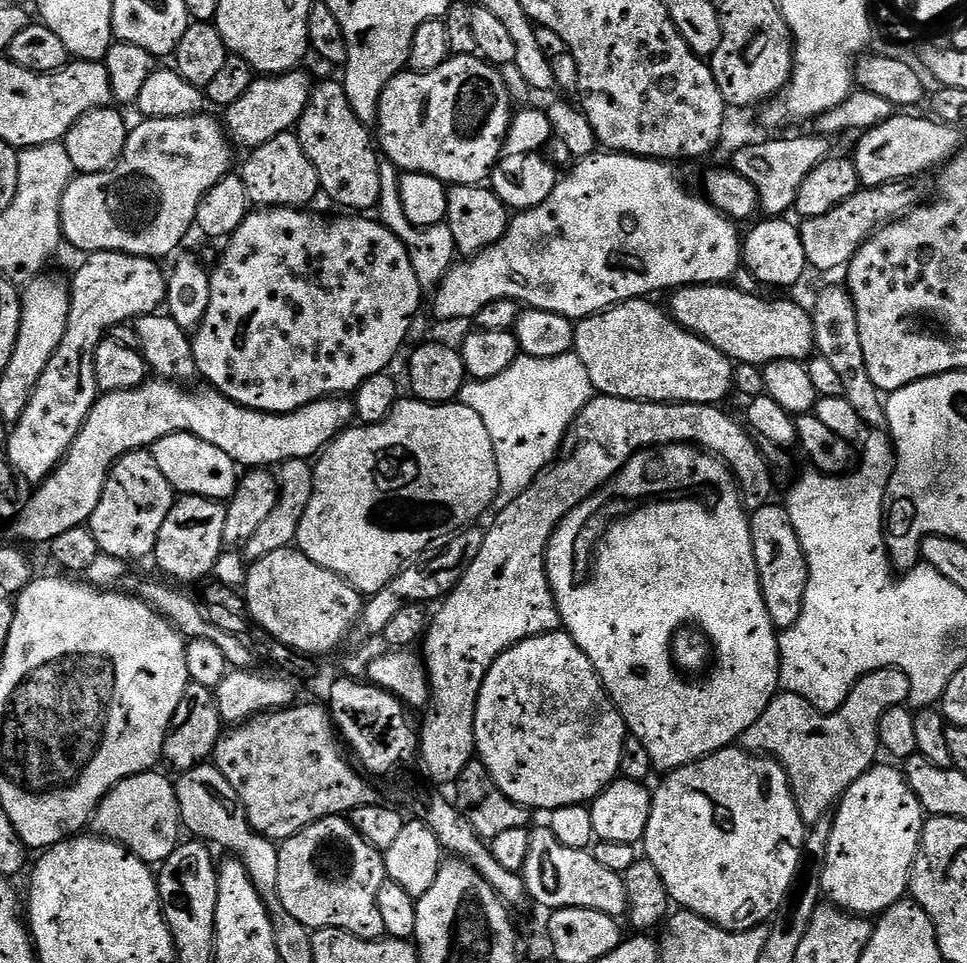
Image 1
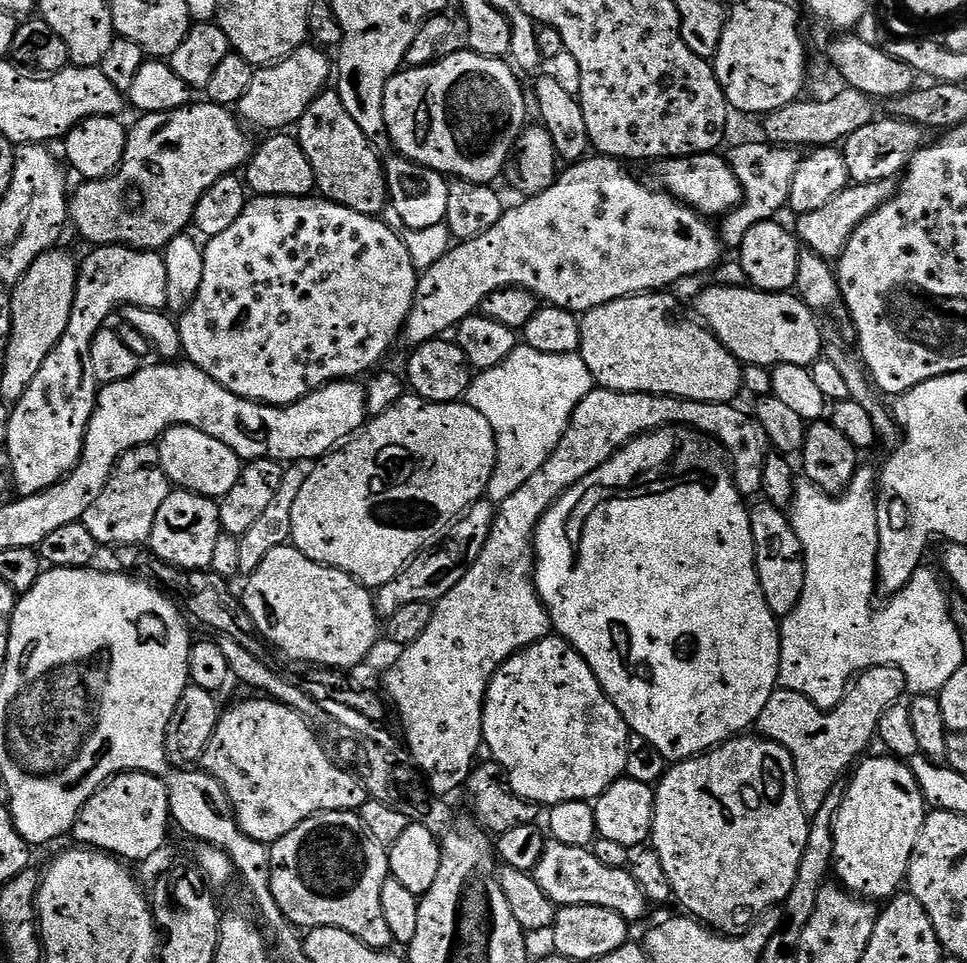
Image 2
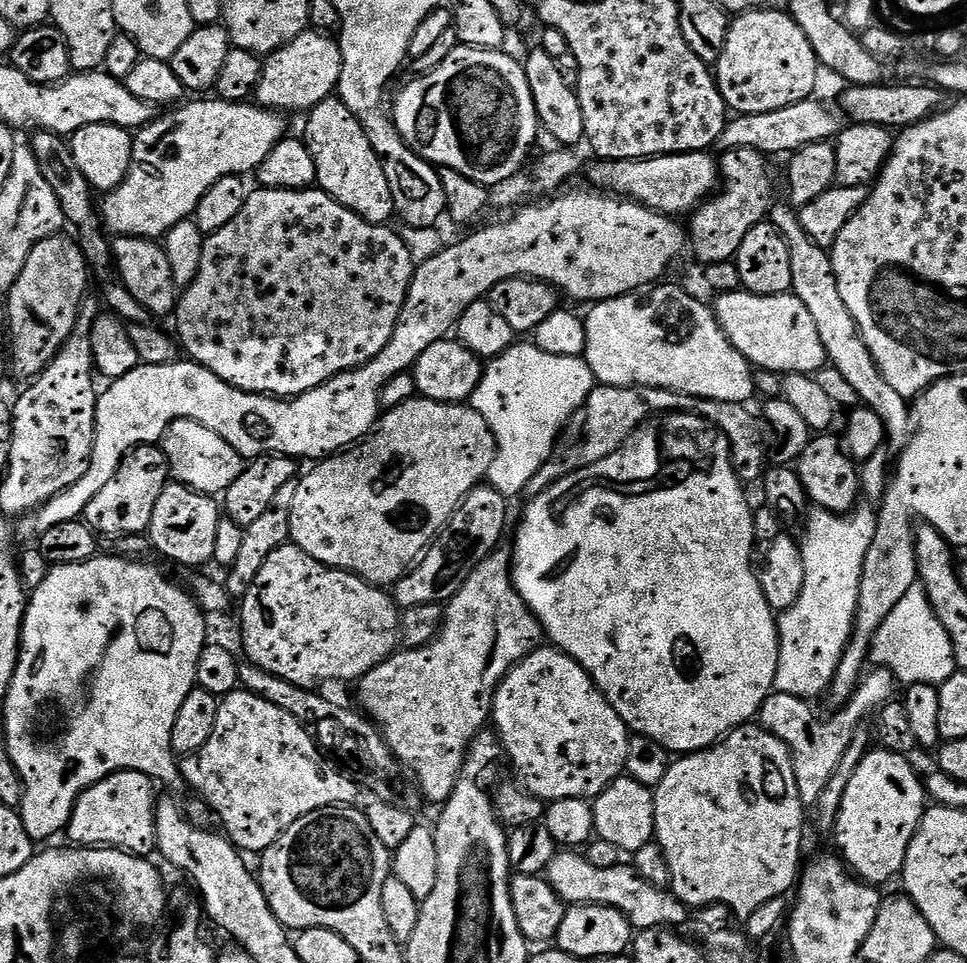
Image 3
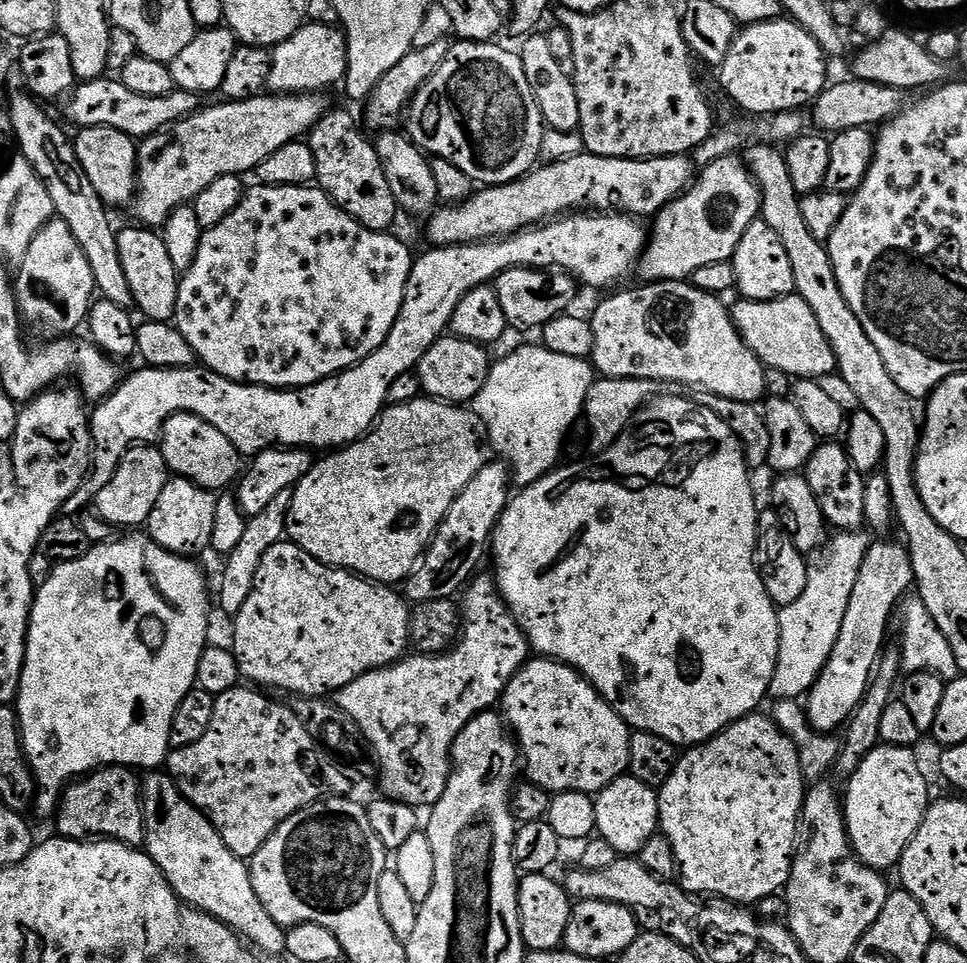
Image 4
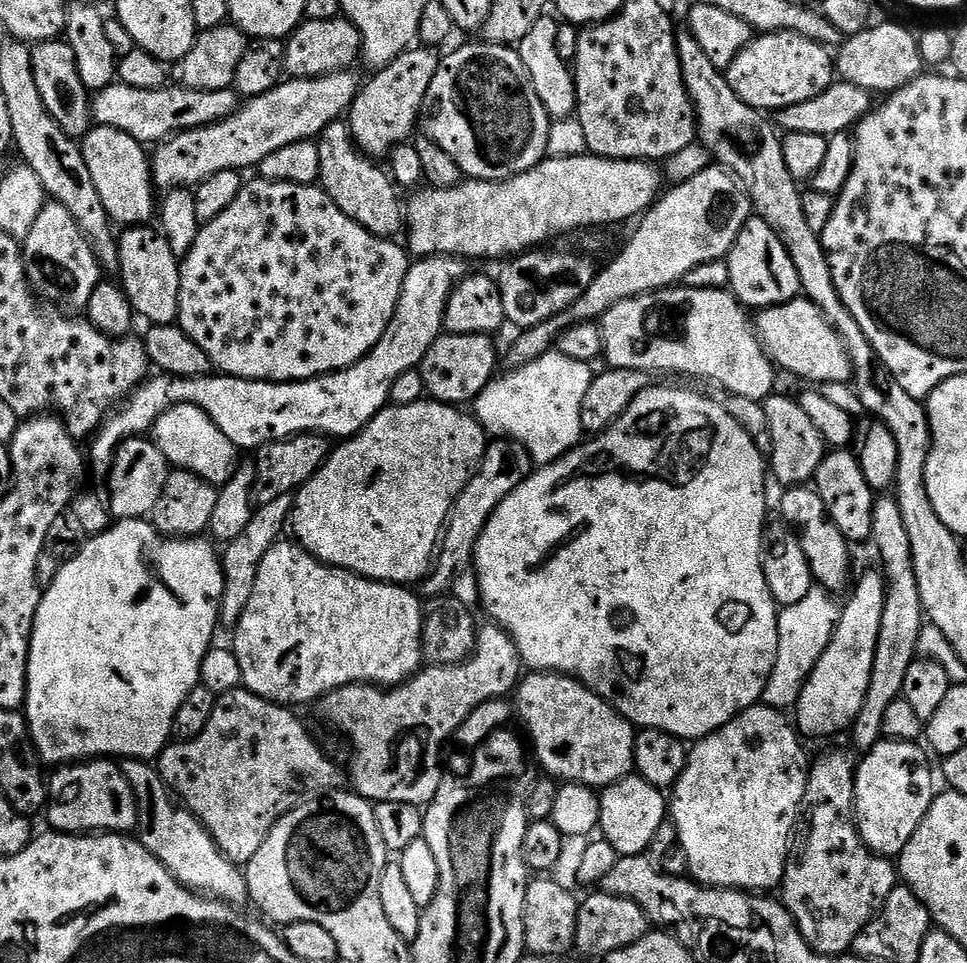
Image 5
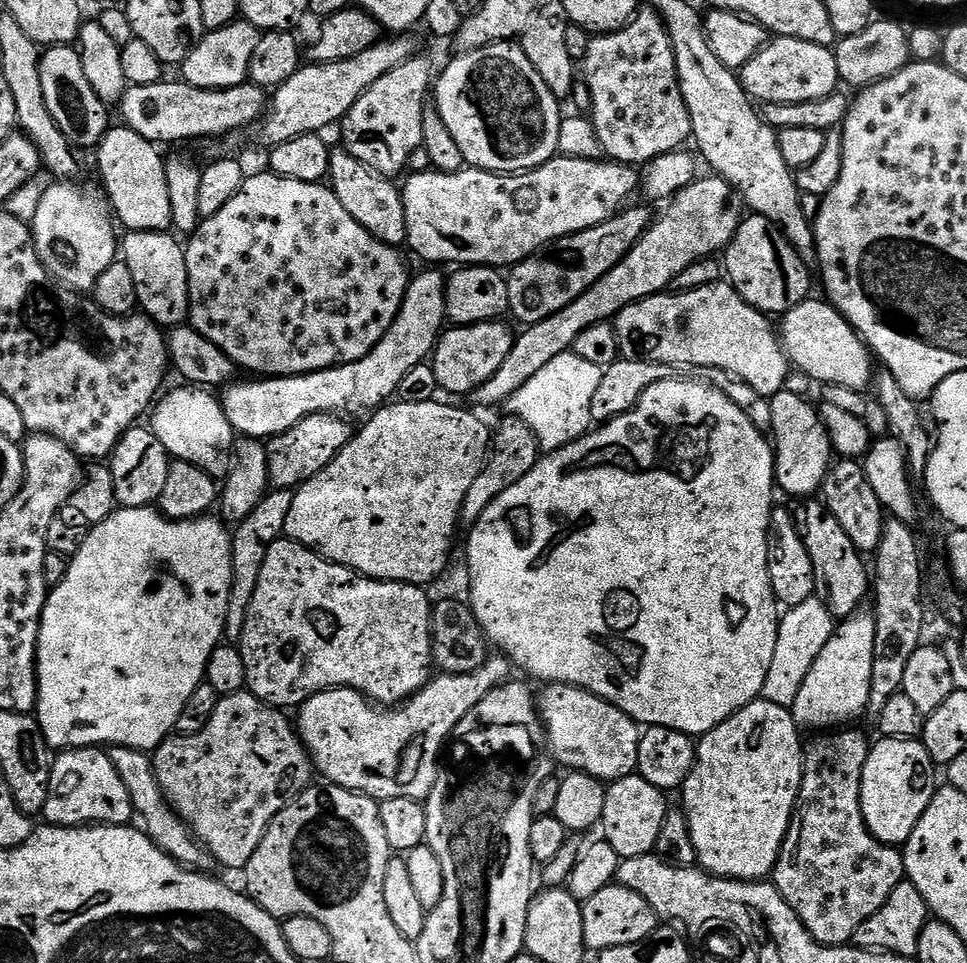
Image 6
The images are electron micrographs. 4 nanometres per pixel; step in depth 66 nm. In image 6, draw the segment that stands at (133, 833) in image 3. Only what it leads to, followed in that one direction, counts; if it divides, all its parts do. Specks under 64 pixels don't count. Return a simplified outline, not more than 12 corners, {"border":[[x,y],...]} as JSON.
{"border":[[103,747],[53,759],[43,819],[121,826],[134,809]]}

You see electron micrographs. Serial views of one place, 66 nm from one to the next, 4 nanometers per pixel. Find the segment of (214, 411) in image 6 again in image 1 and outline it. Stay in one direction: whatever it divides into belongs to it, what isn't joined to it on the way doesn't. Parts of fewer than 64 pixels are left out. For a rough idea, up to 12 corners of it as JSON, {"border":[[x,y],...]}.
{"border":[[171,432],[150,451],[177,493],[224,502],[238,466],[218,446]]}

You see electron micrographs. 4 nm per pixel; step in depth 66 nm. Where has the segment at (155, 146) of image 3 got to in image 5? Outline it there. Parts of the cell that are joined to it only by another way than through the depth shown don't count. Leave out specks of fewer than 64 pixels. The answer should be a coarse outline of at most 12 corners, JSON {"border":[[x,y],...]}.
{"border":[[355,71],[285,79],[224,120],[169,136],[155,187],[191,189],[316,140]]}

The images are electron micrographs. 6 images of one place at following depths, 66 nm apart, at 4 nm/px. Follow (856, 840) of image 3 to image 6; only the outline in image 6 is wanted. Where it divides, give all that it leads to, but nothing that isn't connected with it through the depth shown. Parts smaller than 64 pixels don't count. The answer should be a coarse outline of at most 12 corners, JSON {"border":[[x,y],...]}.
{"border":[[877,739],[860,805],[875,840],[903,846],[938,781],[919,739]]}

